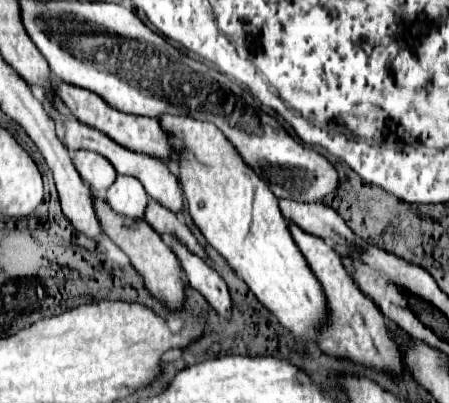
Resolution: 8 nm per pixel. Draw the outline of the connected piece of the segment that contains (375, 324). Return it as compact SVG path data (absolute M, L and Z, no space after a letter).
M289 224L289 230L291 230L291 236L297 242L301 254L309 262L315 278L321 282L321 286L325 290L325 302L329 306L331 316L325 320L325 324L315 334L319 348L329 354L335 354L335 356L351 358L353 362L377 366L377 368L399 374L401 358L399 358L395 342L389 338L389 332L385 326L385 316L381 314L381 310L377 310L375 302L369 296L361 294L361 290L353 282L353 278L349 278L349 270L345 270L341 256L331 246L327 246L323 238L305 234L299 226L293 226L293 224Z

